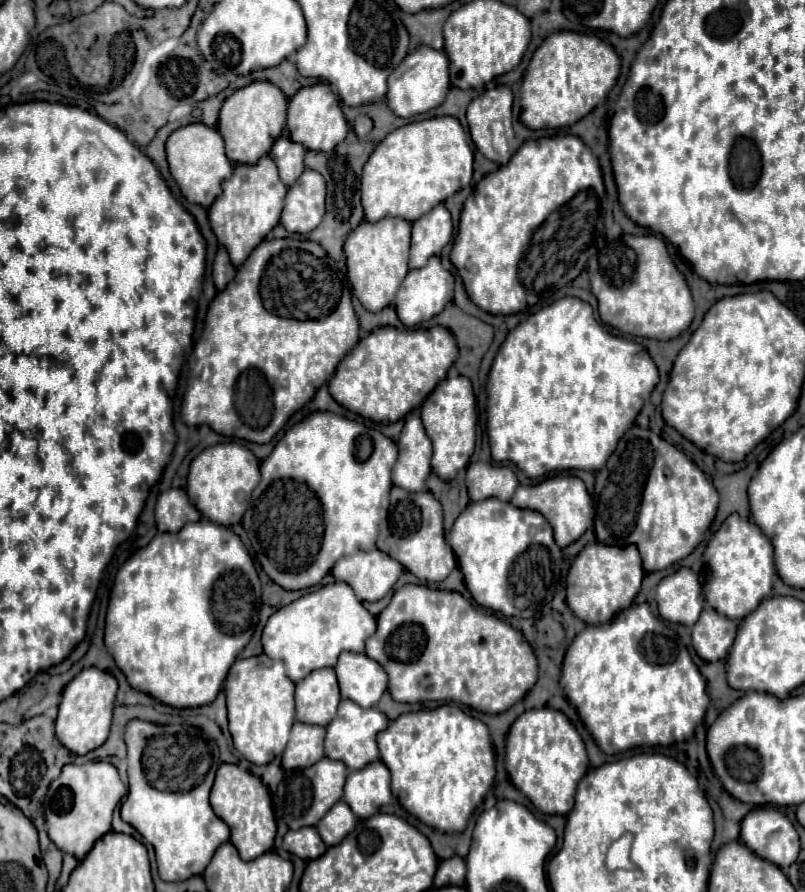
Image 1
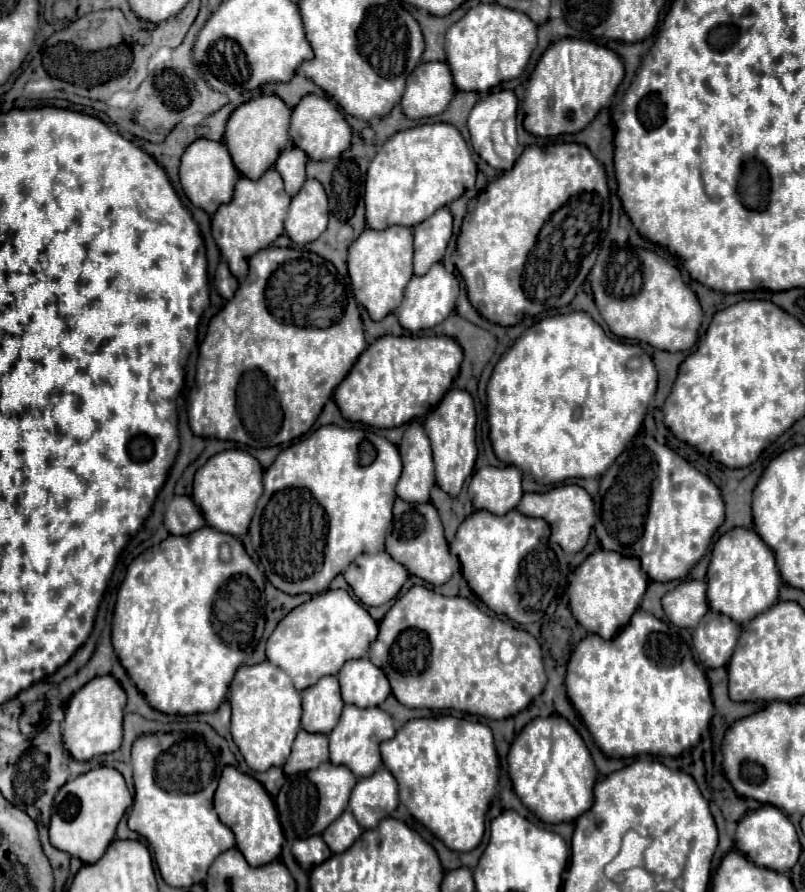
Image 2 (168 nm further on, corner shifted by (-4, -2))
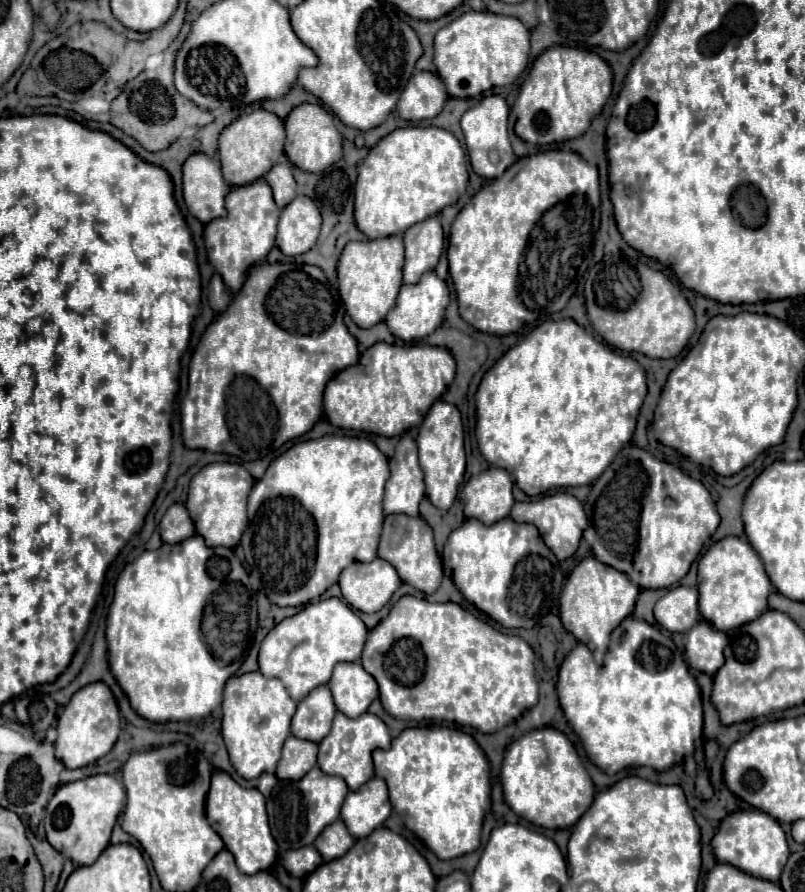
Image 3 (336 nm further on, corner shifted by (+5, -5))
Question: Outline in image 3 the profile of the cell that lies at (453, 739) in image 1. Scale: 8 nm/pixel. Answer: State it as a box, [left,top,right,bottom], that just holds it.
[372,726,490,860]

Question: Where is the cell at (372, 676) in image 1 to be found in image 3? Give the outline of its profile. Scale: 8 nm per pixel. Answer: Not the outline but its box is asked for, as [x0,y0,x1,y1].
[328,662,378,718]

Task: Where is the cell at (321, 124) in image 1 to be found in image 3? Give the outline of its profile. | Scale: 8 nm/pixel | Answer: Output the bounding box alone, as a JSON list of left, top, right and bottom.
[284,104,342,172]

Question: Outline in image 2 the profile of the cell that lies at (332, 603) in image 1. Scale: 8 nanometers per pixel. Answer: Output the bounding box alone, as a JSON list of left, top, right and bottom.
[267,589,377,691]

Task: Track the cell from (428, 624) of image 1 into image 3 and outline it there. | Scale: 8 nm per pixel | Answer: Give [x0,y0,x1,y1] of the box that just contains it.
[360,596,538,732]

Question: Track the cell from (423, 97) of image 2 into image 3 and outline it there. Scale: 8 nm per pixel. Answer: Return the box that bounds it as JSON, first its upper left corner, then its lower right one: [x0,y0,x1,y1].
[396,72,448,122]

